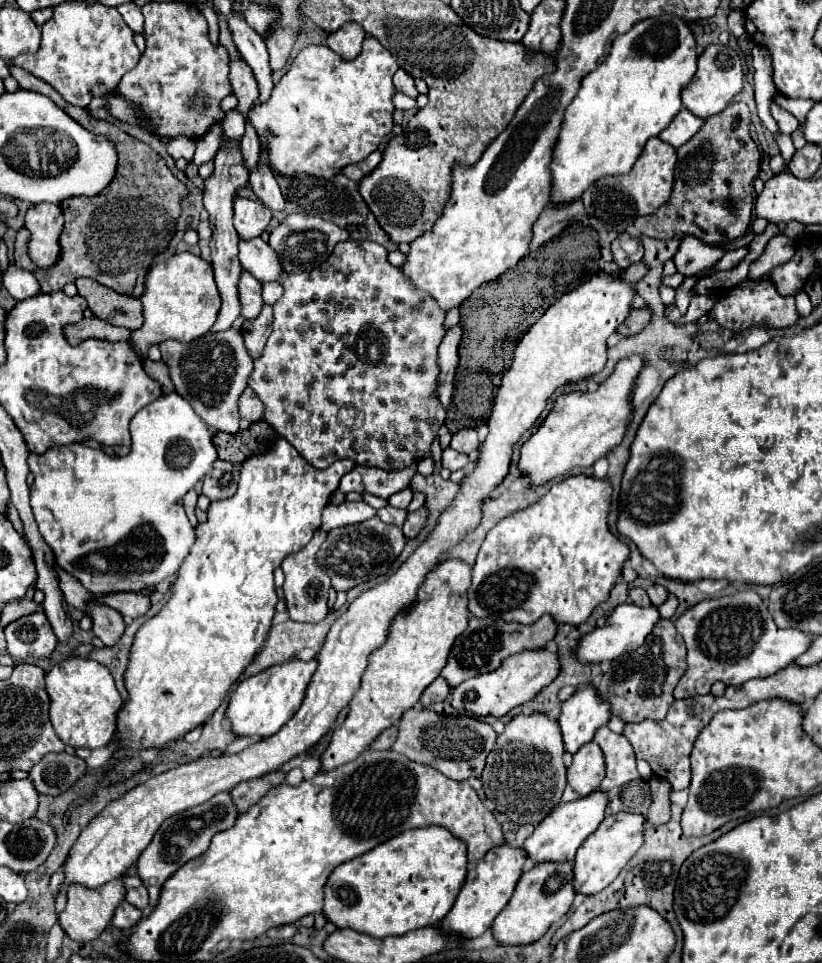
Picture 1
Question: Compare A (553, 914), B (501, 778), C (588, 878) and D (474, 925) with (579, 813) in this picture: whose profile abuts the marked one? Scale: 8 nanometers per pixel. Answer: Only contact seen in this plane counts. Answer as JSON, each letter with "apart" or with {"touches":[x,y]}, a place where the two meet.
{"A":{"touches":[554,862]},"B":{"touches":[545,816]},"C":{"touches":[586,838]},"D":{"touches":[524,852]}}

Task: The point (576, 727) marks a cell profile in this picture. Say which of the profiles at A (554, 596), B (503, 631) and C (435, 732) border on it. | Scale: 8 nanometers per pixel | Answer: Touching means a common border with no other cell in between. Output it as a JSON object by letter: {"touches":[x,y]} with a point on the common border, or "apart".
{"A":"apart","B":"apart","C":"apart"}

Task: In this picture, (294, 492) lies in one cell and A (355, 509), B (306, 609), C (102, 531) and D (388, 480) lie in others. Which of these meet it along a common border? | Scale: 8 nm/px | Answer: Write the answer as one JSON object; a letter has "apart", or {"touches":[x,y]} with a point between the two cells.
{"A":{"touches":[321,514]},"B":{"touches":[300,548]},"C":{"touches":[187,554]},"D":{"touches":[344,475]}}

